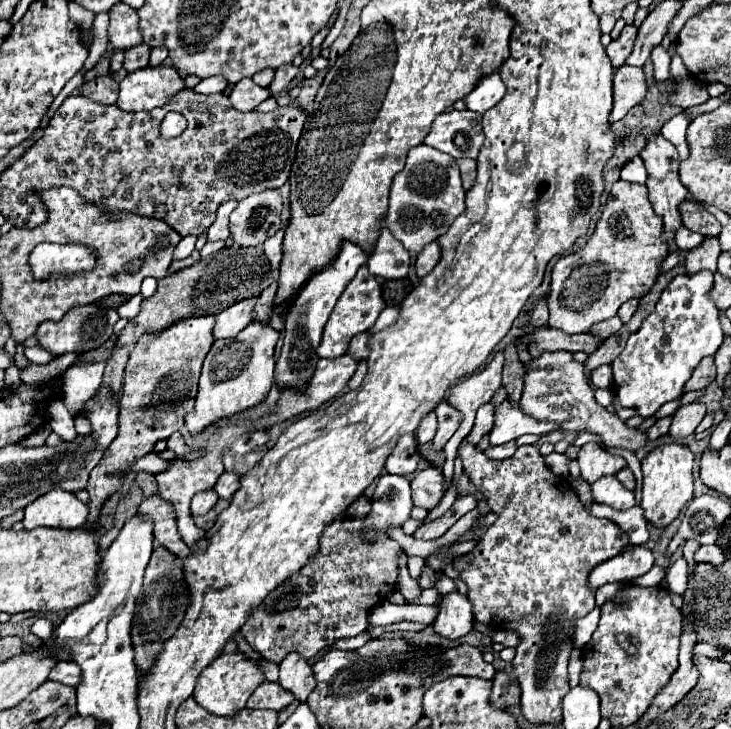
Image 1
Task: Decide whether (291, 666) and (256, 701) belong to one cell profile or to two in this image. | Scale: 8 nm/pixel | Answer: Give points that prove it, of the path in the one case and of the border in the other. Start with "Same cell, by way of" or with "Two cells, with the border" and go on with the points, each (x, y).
Two cells, with the border (278, 681), (283, 688), (286, 688), (286, 691), (291, 691), (293, 693), (294, 699)

